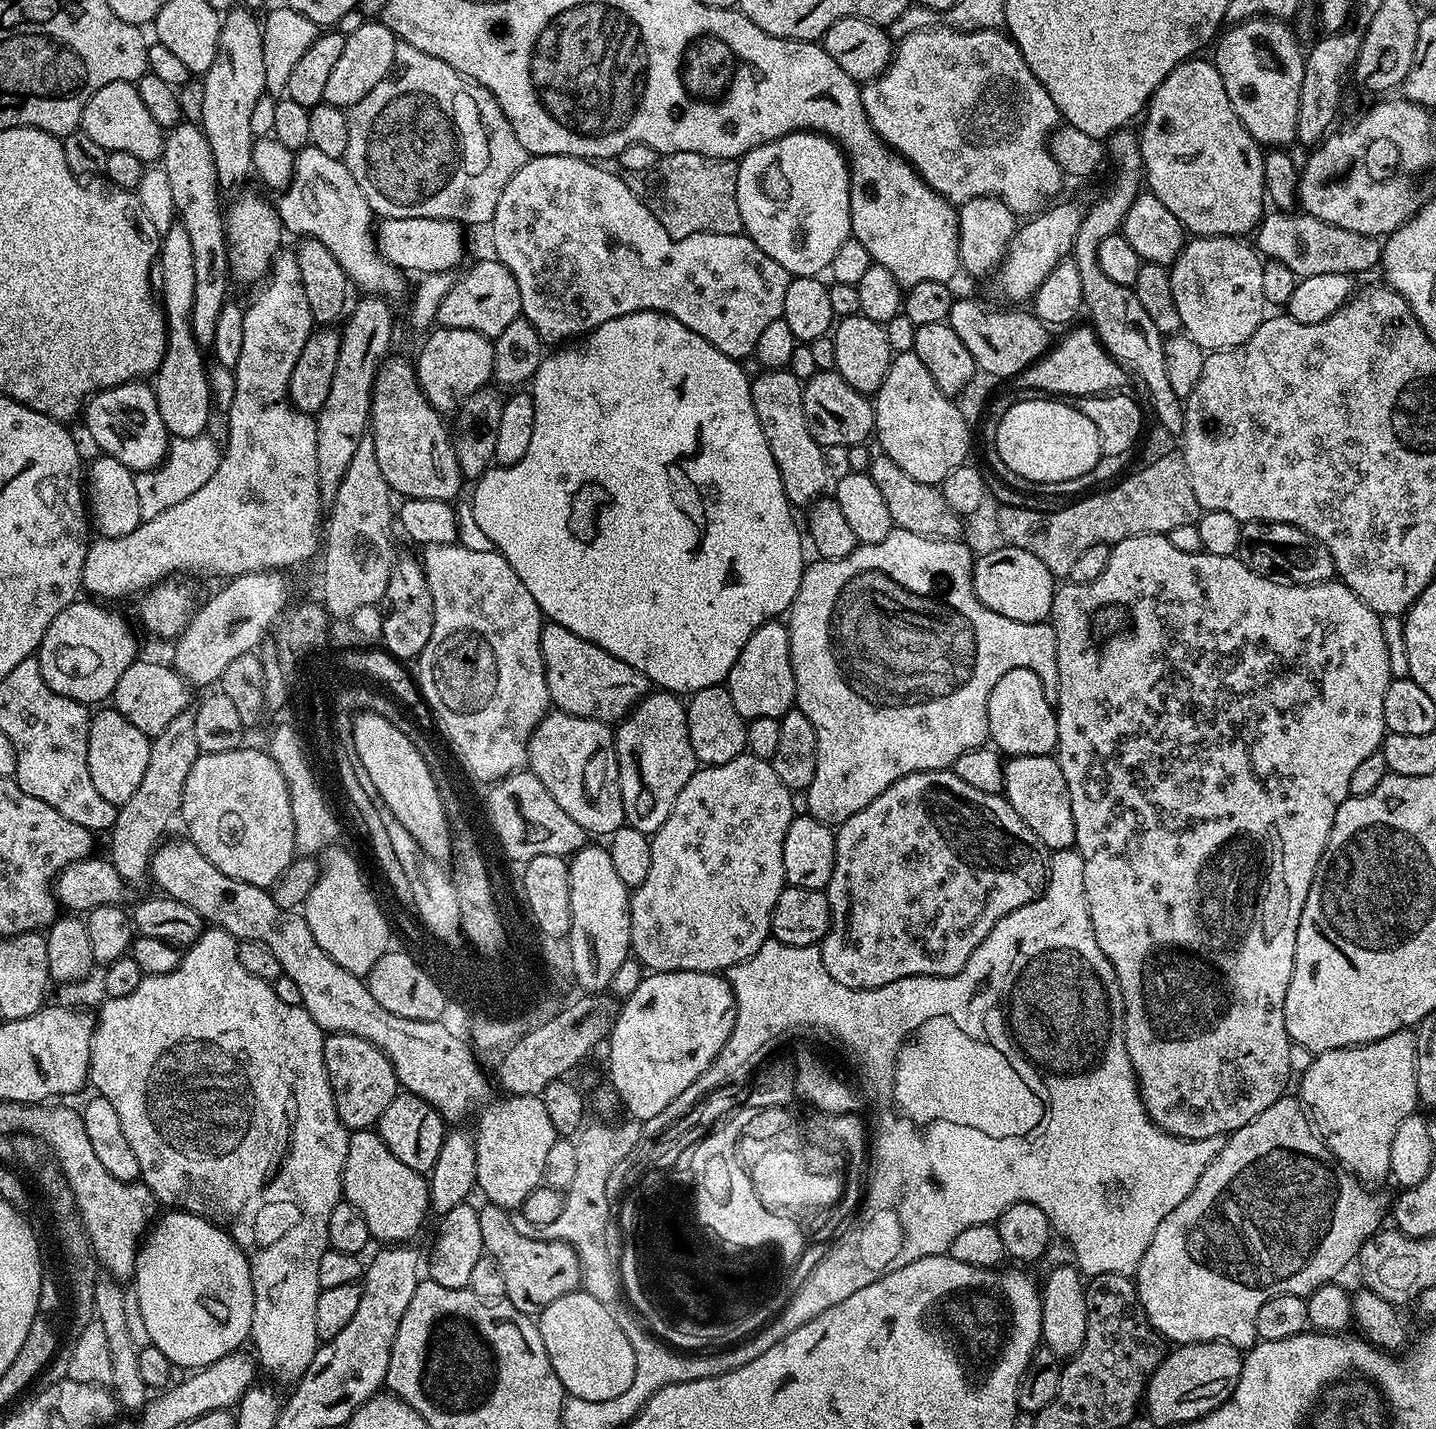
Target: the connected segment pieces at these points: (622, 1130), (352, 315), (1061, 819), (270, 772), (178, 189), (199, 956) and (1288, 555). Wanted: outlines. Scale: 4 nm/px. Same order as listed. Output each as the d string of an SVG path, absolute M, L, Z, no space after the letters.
M631 1118L625 1121L620 1124L588 1124L579 1133L575 1141L578 1170L563 1197L564 1209L554 1222L542 1228L543 1239L566 1242L578 1254L583 1291L607 1305L613 1303L616 1295L621 1295L622 1283L618 1261L610 1258L610 1249L606 1246L608 1215L613 1206L606 1196L606 1182L610 1179L610 1172L634 1150L636 1144L641 1143L643 1131L641 1121Z
M364 294L361 300L351 305L342 324L340 349L338 350L338 366L334 366L334 374L330 378L330 395L326 397L326 406L315 413L316 421L316 470L318 472L318 490L320 499L331 502L338 494L338 486L342 486L342 478L346 475L346 466L350 466L350 458L354 458L354 450L358 450L358 442L369 431L372 409L372 387L376 381L376 372L389 355L388 347L392 344L392 308L393 305L383 296Z
M1055 755L1014 756L1004 766L1004 791L1002 793L1009 806L1038 834L1045 849L1057 852L1071 848L1076 842L1074 810L1070 810L1070 790L1066 778L1062 778L1062 766Z
M241 746L225 752L206 752L198 756L186 777L179 815L184 816L188 827L187 839L191 840L207 860L214 862L222 874L238 878L238 882L250 882L265 890L280 879L297 855L294 842L294 814L290 802L290 790L282 770L267 751Z
M181 122L167 129L164 137L162 169L170 180L171 197L178 213L178 224L190 236L194 252L194 302L192 312L193 338L201 349L211 349L214 329L218 327L218 314L229 299L228 241L226 239L226 216L220 212L221 189L216 183L216 163L210 150L210 142L199 123Z
M215 926L205 927L204 931L200 933L200 937L194 943L188 945L187 948L183 949L178 966L174 970L170 970L170 974L145 976L142 982L138 982L138 990L126 994L126 998L105 999L103 1003L104 1005L101 1006L100 1012L98 1011L98 1015L96 1016L96 1029L90 1042L90 1070L88 1074L91 1087L96 1087L95 1091L102 1098L106 1098L106 1102L110 1102L110 1106L114 1106L118 1118L122 1121L122 1134L126 1134L126 1142L130 1142L130 1150L134 1150L134 1158L138 1158L140 1180L156 1195L157 1201L165 1209L193 1212L195 1216L211 1220L212 1223L224 1229L232 1237L232 1241L244 1251L244 1257L248 1259L250 1274L252 1275L252 1285L254 1286L254 1318L252 1319L250 1344L256 1347L256 1352L260 1355L260 1358L258 1357L259 1367L261 1369L264 1367L274 1379L291 1385L293 1382L299 1380L300 1375L306 1370L306 1366L310 1366L316 1349L321 1343L318 1338L318 1330L314 1330L314 1310L318 1306L318 1294L321 1290L320 1283L318 1282L318 1262L322 1259L322 1254L328 1249L330 1213L333 1212L336 1203L341 1200L344 1191L344 1167L346 1166L346 1150L348 1149L348 1138L350 1135L350 1129L338 1118L338 1110L334 1106L334 1094L330 1090L330 1078L326 1074L326 1058L324 1057L326 1033L324 1029L318 1026L318 1022L314 1022L314 1018L310 1018L310 1014L303 1006L282 1002L282 998L278 998L275 987L269 981L262 978L254 978L254 974L248 973L242 966L242 962L238 962L238 941L236 937L226 930Z
M1253 520L1240 529L1240 560L1254 574L1279 584L1325 584L1336 576L1334 558L1318 538L1289 524L1267 524Z

